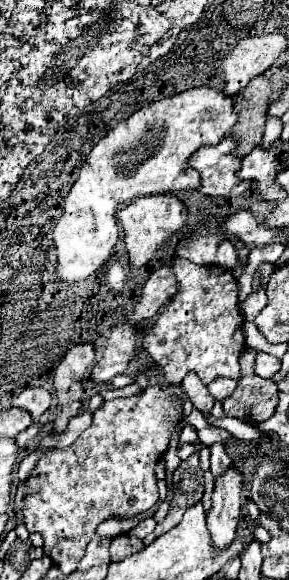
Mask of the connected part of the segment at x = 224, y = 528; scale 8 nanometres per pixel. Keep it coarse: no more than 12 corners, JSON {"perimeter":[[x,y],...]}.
{"perimeter":[[235,466],[215,480],[207,528],[215,552],[239,528],[243,476]]}

